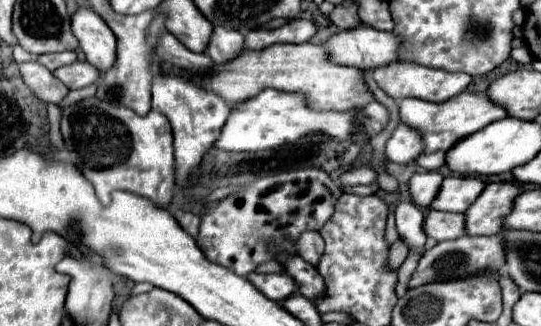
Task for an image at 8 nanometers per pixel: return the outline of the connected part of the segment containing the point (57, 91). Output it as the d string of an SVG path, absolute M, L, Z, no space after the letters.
M35 60L21 64L19 66L23 82L33 90L33 94L47 102L47 104L61 104L61 100L69 94L69 88L63 86L63 82L59 82L45 66L37 64Z

